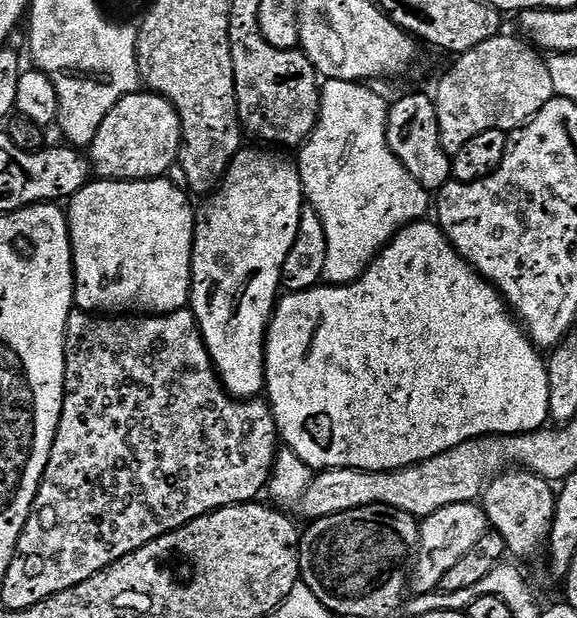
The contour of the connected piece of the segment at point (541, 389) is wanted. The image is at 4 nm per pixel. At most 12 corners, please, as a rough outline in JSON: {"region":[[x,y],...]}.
{"region":[[434,221],[283,294],[310,467],[547,426],[547,360]]}

